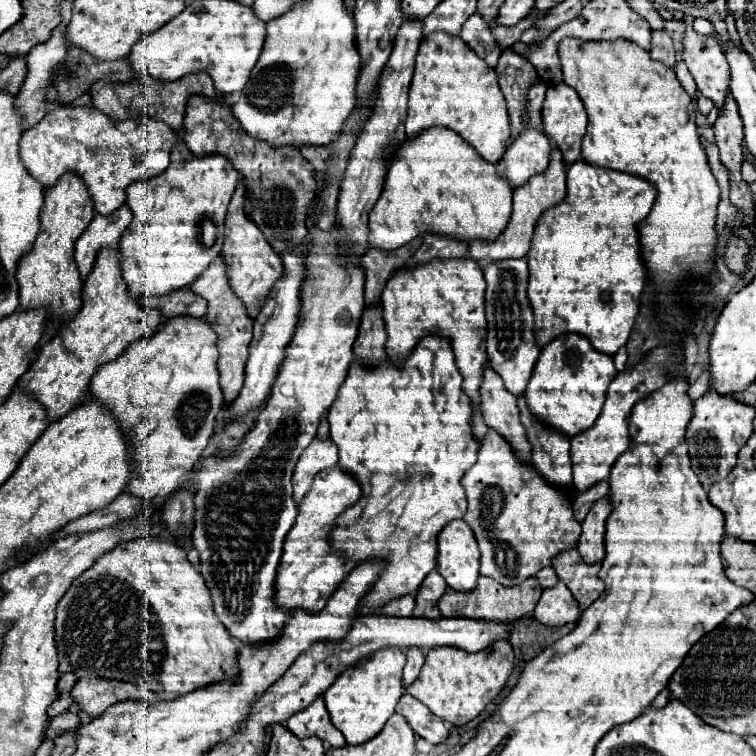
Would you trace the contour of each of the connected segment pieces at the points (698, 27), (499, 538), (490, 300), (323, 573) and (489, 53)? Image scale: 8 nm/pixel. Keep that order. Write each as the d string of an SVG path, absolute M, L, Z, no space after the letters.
M703 18L694 20L693 29L701 35L717 37L717 33L713 30L712 24Z
M489 430L485 436L479 458L475 466L463 476L463 488L467 492L469 510L463 516L463 520L471 526L475 540L479 544L481 552L481 568L479 572L483 576L489 576L501 586L519 586L523 580L535 576L545 566L551 566L553 556L557 556L563 550L571 550L577 546L581 536L581 524L573 518L571 510L571 498L551 486L545 478L541 478L533 468L527 468L515 460L511 446L503 436L499 436L495 430Z
M499 260L485 268L485 306L487 306L487 354L493 370L503 378L505 388L523 396L527 382L533 374L535 362L539 358L539 346L533 336L533 312L527 300L527 260Z
M341 468L329 472L319 472L299 504L299 514L287 542L283 544L283 562L279 562L279 578L275 578L275 600L283 612L287 610L323 610L327 598L337 590L343 576L347 574L347 564L341 554L329 544L329 532L337 524L337 516L353 506L361 498L361 488L357 480Z
M473 14L463 30L461 30L461 40L467 42L467 46L479 54L479 58L483 58L491 68L497 66L497 60L499 60L499 50L497 50L497 44L493 40L493 34L491 34L491 28L487 28L487 24L481 20L479 14Z

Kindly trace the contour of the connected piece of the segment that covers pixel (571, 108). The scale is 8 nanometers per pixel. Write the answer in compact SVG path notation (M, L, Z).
M549 86L543 104L543 130L561 148L567 164L581 158L581 140L587 132L587 112L571 86Z

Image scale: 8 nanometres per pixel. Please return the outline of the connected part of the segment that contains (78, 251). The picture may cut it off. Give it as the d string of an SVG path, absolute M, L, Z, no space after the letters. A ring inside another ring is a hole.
M123 204L119 210L115 210L109 216L95 216L93 222L87 226L85 234L77 240L75 246L75 262L79 266L81 278L87 278L87 274L93 270L95 258L101 248L117 248L119 238L123 230L129 226L133 214L127 204Z

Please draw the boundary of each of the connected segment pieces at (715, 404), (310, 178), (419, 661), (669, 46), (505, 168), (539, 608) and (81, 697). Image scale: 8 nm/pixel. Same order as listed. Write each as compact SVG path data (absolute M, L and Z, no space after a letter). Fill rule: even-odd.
M711 390L695 402L695 416L687 426L685 440L689 446L691 466L705 488L721 482L735 468L737 452L753 432L753 418L755 418L753 406L741 404L733 398L723 398Z
M203 96L189 98L183 130L183 140L195 158L223 154L235 164L235 170L245 178L247 194L243 210L277 254L287 254L287 250L295 250L299 242L307 242L307 210L311 210L317 178L313 166L297 148L271 148L267 142L251 138L233 118L229 106Z
M409 648L407 652L407 664L405 664L405 670L403 670L403 690L407 686L411 686L411 682L415 682L415 678L419 676L421 672L421 666L423 666L423 654L419 648Z
M653 30L651 42L653 42L653 48L649 52L651 58L673 68L675 66L675 44L673 44L671 36L665 30Z
M525 128L507 146L505 156L497 162L497 174L511 182L511 188L519 188L529 182L531 176L545 172L549 166L551 142L549 138L535 130Z
M559 580L555 586L543 590L533 614L535 620L545 626L565 626L579 618L579 606L567 586Z
M81 678L71 690L73 702L87 712L91 718L101 716L109 706L123 700L141 700L139 686L119 680L103 680L103 678Z

